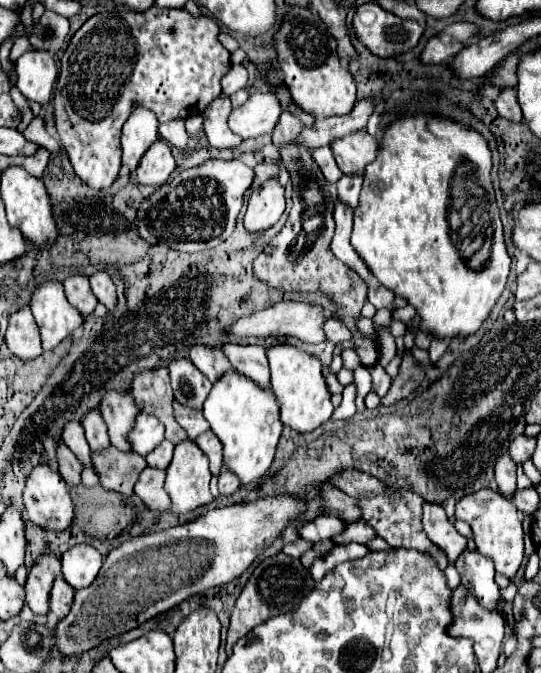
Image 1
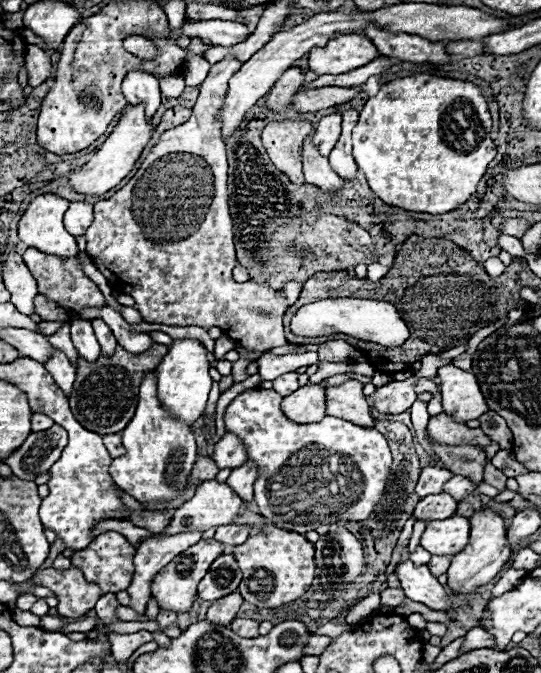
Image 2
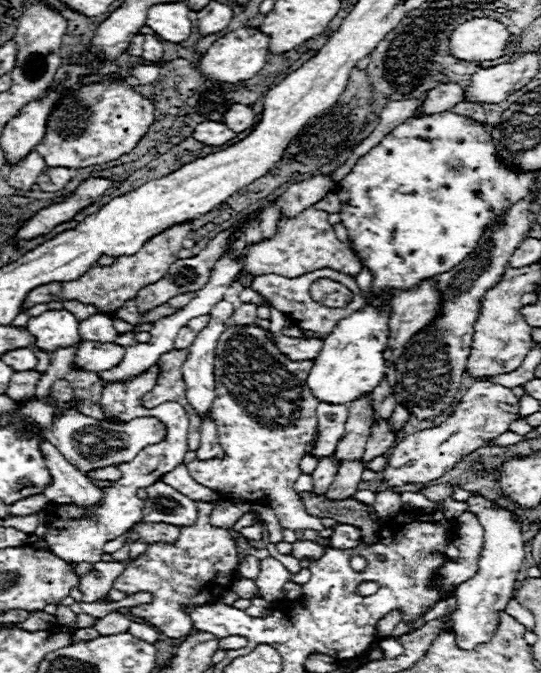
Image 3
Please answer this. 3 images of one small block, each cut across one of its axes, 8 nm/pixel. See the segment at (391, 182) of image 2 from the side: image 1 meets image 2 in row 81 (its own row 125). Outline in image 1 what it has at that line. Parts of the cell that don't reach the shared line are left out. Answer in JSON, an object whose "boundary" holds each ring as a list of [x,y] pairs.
{"boundary":[[[416,116],[412,120],[396,122],[386,130],[384,140],[382,140],[382,148],[380,148],[376,160],[364,172],[360,206],[354,212],[354,230],[352,230],[352,240],[350,242],[352,242],[354,250],[360,254],[360,258],[366,262],[366,266],[370,268],[374,278],[380,284],[384,284],[388,290],[392,290],[396,296],[404,298],[410,306],[416,308],[416,314],[420,316],[420,330],[424,334],[430,334],[432,338],[464,340],[464,338],[476,334],[480,330],[480,326],[486,322],[494,304],[498,302],[498,298],[504,292],[508,272],[510,272],[510,256],[506,252],[506,244],[504,244],[504,236],[502,236],[502,222],[500,222],[500,216],[498,216],[498,206],[496,206],[496,198],[494,198],[494,190],[492,190],[490,168],[492,168],[492,160],[490,160],[488,144],[476,130],[472,130],[468,126],[462,126],[458,122],[446,120],[446,118]]]}

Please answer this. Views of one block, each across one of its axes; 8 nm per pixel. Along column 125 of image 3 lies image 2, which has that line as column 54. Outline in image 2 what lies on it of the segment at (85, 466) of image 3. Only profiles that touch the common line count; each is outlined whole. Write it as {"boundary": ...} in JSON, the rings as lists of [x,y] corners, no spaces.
{"boundary":[[[54,424],[48,430],[32,432],[26,438],[24,446],[20,446],[20,450],[16,450],[16,454],[10,454],[4,460],[4,464],[8,464],[20,480],[34,482],[36,476],[48,472],[52,462],[56,462],[60,458],[66,442],[68,442],[66,430],[58,424]]]}

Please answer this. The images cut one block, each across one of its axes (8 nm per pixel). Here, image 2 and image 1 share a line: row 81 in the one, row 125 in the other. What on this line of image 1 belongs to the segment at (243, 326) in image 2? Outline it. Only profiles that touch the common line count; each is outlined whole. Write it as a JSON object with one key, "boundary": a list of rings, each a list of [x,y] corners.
{"boundary":[[[222,94],[202,114],[204,116],[204,134],[214,148],[236,148],[244,142],[242,136],[234,134],[228,126],[228,114],[230,112],[232,112],[230,98]]]}

